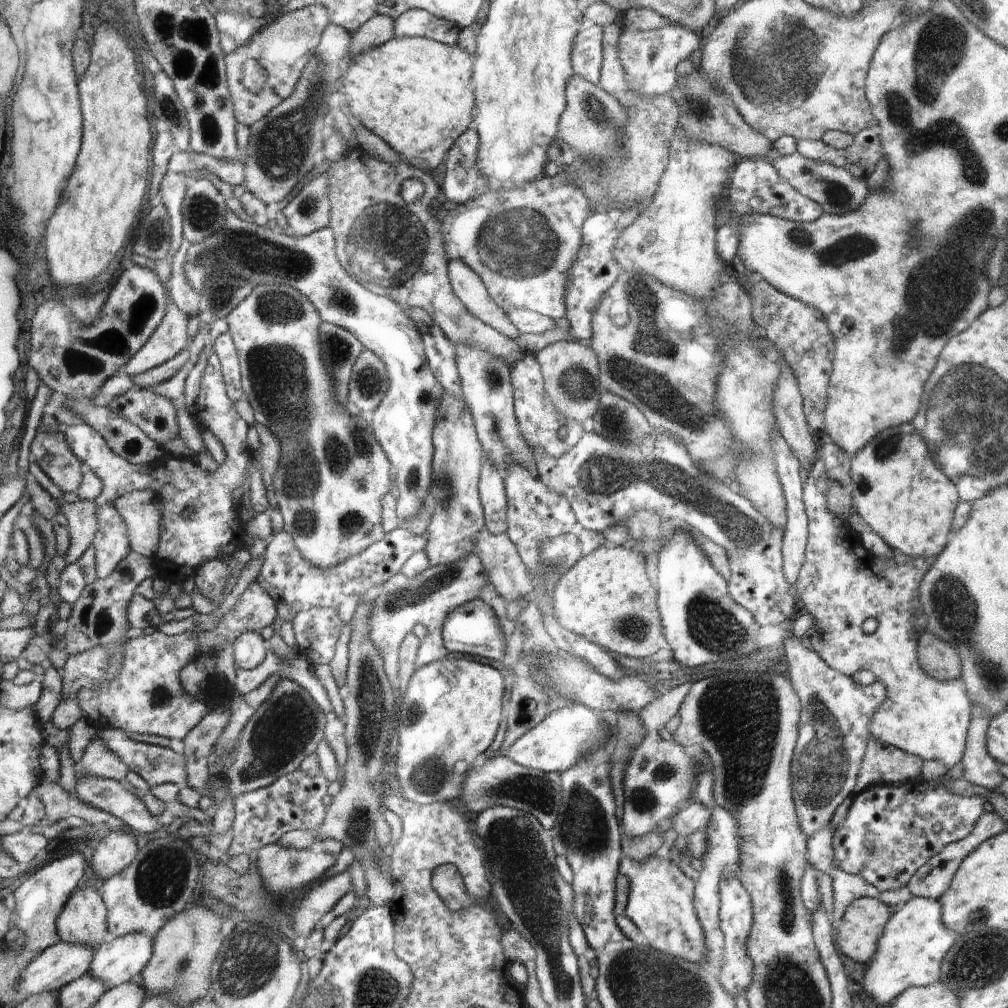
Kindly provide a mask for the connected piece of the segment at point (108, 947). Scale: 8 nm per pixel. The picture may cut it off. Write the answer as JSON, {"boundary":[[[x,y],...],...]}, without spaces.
{"boundary":[[[136,933],[123,937],[111,937],[95,954],[91,972],[107,983],[110,989],[132,983],[142,976],[144,969],[151,963],[155,954],[155,939],[144,933]]]}

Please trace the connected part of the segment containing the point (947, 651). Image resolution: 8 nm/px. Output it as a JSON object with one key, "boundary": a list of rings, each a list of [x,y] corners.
{"boundary":[[[923,631],[918,643],[920,666],[929,675],[945,681],[963,674],[961,656],[952,644],[928,631]]]}

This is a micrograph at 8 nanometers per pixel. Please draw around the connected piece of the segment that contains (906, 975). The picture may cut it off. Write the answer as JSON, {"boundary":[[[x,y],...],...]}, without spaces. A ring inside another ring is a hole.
{"boundary":[[[912,897],[899,907],[896,916],[888,920],[888,932],[880,940],[880,952],[875,952],[867,964],[862,980],[864,990],[878,1002],[890,1004],[908,987],[929,986],[939,982],[942,962],[955,944],[958,935],[943,923],[943,905],[939,901],[924,897]]]}

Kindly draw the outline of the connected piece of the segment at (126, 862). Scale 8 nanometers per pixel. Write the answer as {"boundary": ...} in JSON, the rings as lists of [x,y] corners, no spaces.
{"boundary":[[[122,830],[112,831],[110,836],[99,844],[94,860],[94,870],[102,874],[102,878],[111,879],[113,876],[122,874],[124,870],[138,858],[138,840],[135,835]]]}

